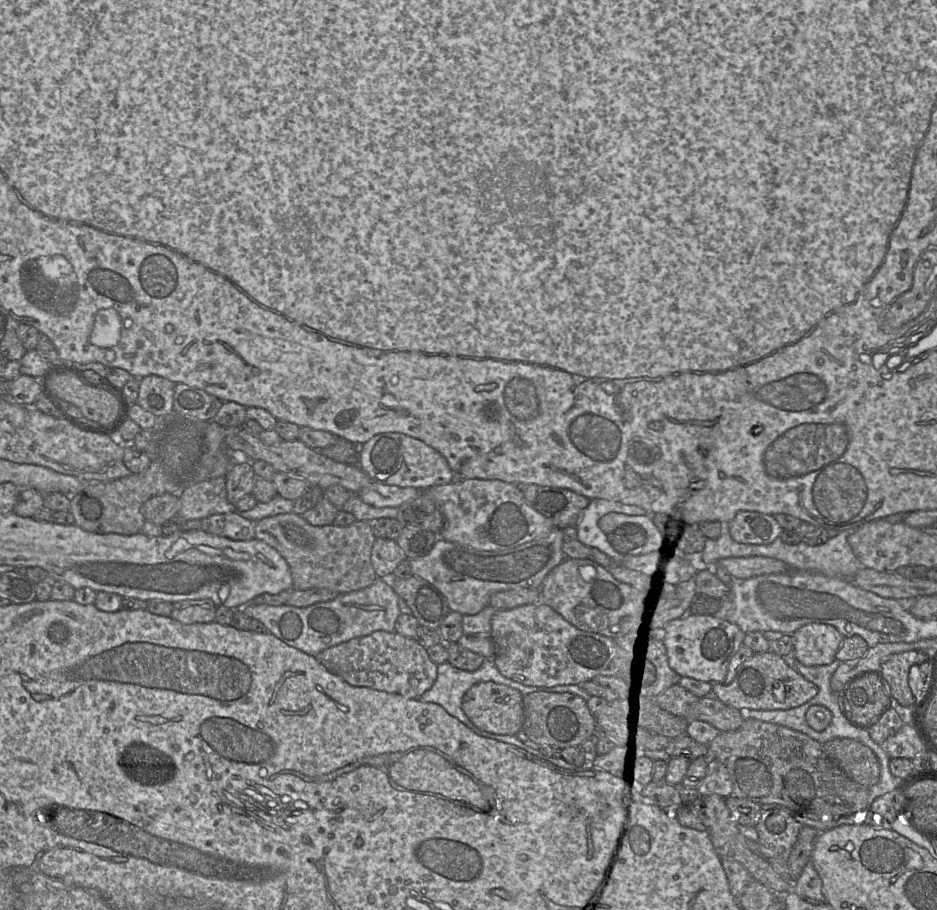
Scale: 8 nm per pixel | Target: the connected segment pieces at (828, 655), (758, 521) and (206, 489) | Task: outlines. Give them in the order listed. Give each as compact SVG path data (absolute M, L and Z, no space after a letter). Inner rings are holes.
M821 623L802 626L792 638L793 657L807 667L831 664L844 639L834 626Z
M739 511L726 528L735 541L757 545L771 544L783 531L774 516L756 511Z
M218 477L186 486L180 493L177 516L184 519L204 519L215 514L237 511L227 498L226 477Z

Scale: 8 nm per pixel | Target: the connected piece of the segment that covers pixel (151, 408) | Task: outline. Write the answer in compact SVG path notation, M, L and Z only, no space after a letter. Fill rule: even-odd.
M149 375L141 379L137 403L159 419L174 415L175 383L158 375Z

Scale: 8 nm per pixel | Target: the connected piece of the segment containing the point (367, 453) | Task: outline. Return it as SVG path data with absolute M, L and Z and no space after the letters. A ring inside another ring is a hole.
M399 432L378 434L359 445L358 466L372 481L417 489L449 484L454 473L446 458L433 447Z

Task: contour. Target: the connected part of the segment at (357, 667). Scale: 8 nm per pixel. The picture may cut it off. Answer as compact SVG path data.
M375 631L369 635L353 638L347 642L327 648L315 658L331 673L338 675L353 686L368 687L405 698L418 699L429 690L437 677L437 665L431 661L426 649L414 638L402 636L397 632Z

